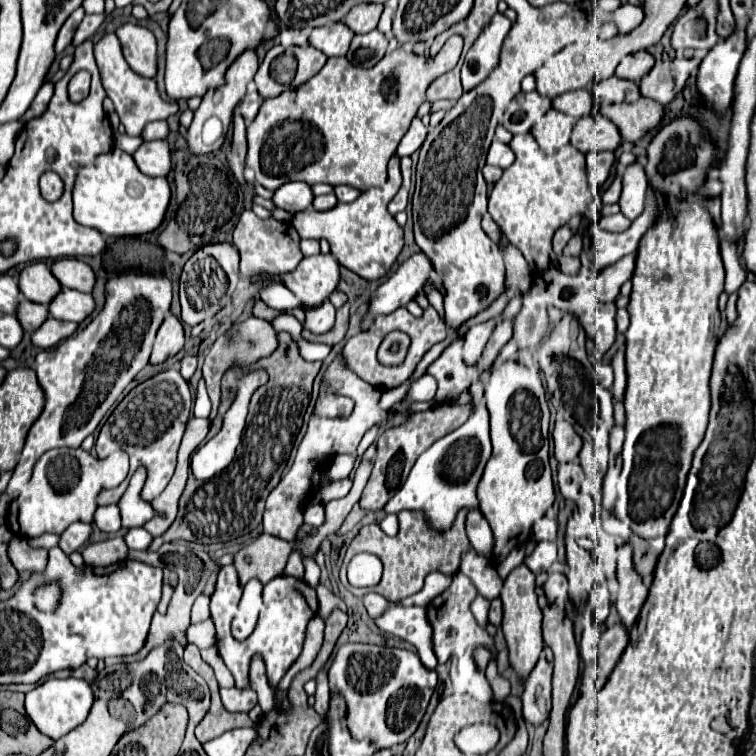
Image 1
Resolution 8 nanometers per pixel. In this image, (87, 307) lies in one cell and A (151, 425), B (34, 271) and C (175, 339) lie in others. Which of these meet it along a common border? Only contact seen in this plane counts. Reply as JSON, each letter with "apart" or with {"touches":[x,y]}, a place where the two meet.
{"A":"apart","B":{"touches":[54,296]},"C":"apart"}

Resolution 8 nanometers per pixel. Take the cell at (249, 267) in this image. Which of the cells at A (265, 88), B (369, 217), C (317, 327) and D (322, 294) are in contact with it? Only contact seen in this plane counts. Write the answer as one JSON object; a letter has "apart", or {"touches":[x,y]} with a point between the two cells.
{"A":"apart","B":{"touches":[295,228]},"C":"apart","D":{"touches":[275,274]}}

